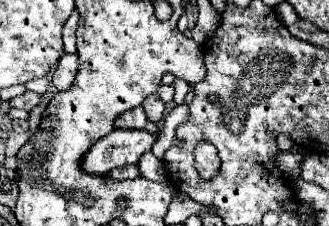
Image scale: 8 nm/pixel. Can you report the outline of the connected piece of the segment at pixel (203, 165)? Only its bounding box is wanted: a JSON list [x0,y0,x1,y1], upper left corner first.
[196,143,220,179]

